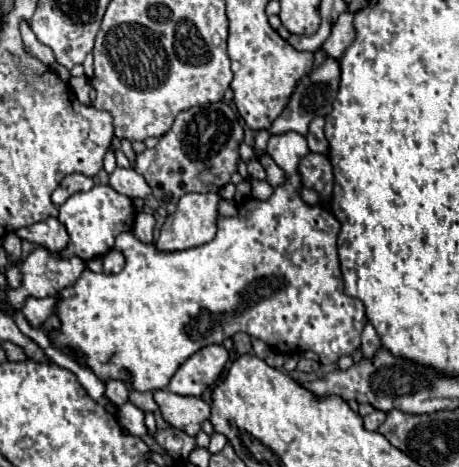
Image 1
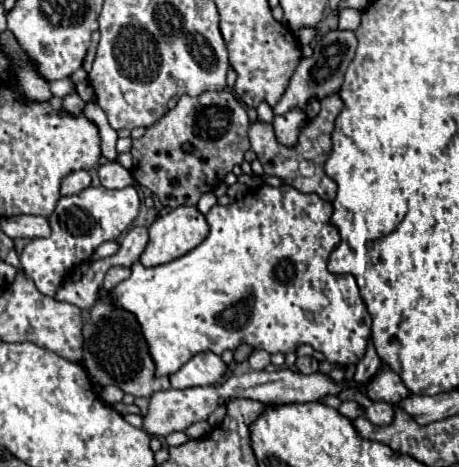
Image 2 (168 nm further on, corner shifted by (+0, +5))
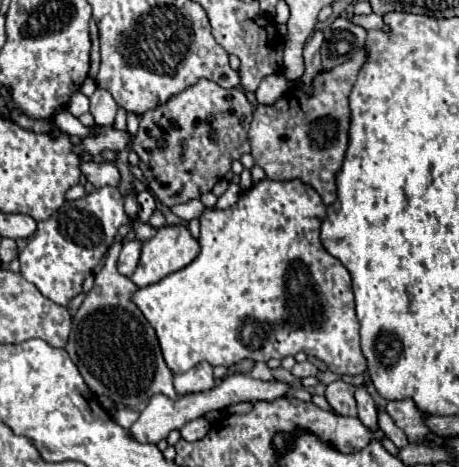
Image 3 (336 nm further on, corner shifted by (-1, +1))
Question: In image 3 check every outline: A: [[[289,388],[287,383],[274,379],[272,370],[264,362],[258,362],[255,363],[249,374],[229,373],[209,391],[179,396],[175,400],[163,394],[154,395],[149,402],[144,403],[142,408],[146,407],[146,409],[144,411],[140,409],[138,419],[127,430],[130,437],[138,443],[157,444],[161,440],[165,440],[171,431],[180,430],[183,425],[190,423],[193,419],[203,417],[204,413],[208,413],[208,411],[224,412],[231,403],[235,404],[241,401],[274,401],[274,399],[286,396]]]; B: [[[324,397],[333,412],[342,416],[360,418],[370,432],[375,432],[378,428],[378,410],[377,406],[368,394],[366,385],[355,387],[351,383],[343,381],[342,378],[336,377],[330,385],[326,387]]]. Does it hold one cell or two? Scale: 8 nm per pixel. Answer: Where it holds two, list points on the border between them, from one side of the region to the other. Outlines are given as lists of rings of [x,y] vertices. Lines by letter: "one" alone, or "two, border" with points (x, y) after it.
A: two, border (248, 374), (261, 380), (274, 380)
B: two, border (355, 387), (354, 399), (357, 415)

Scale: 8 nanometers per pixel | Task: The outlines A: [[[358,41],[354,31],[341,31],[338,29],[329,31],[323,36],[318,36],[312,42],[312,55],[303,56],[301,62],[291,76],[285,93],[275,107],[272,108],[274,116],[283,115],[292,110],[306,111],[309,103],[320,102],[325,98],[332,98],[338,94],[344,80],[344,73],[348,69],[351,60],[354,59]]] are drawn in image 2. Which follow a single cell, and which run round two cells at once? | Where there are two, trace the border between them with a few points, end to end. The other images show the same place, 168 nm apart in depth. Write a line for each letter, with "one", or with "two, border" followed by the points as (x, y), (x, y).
A: one

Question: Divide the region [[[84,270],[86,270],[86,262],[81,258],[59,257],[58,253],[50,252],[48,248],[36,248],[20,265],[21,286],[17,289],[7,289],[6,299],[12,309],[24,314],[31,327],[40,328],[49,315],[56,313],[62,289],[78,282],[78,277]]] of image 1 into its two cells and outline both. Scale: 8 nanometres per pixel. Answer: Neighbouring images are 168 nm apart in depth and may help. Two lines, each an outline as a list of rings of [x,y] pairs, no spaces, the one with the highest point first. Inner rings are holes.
[[[36,248],[30,256],[22,261],[20,272],[22,272],[22,283],[17,289],[7,289],[6,299],[12,309],[20,311],[21,305],[28,296],[35,298],[59,296],[62,289],[69,288],[78,282],[78,277],[86,270],[86,262],[77,257],[59,257],[58,253],[50,252],[48,248]]]
[[[28,296],[21,305],[20,312],[24,314],[26,320],[33,328],[40,328],[42,322],[49,315],[56,313],[59,296],[49,296],[35,298]]]

